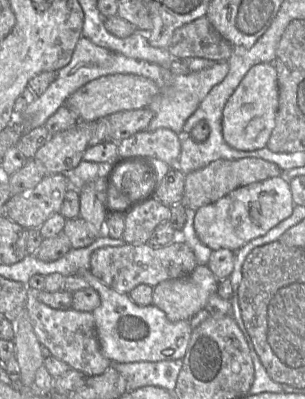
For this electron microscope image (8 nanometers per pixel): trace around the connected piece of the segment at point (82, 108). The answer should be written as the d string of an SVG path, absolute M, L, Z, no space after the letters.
M113 74L88 82L72 94L65 105L80 121L96 123L116 112L148 107L159 93L156 83L148 78L133 74Z

